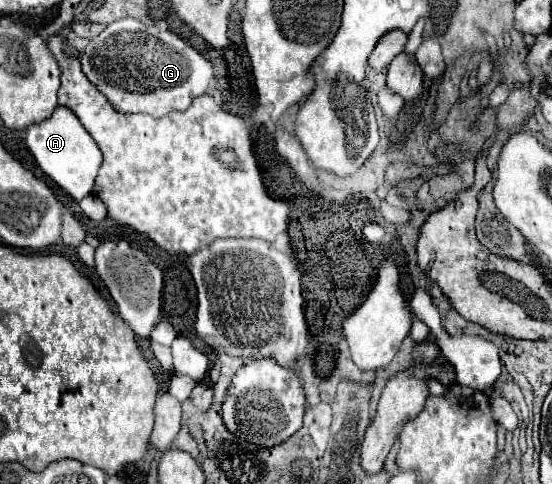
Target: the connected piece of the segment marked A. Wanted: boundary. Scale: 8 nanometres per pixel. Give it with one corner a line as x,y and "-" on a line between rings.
58,105
50,119
38,125
32,125
26,135
26,145
34,155
34,159
38,161
40,169
76,201
92,193
100,163
102,163
102,153
96,141
88,135
88,131
82,127
78,117
68,107

